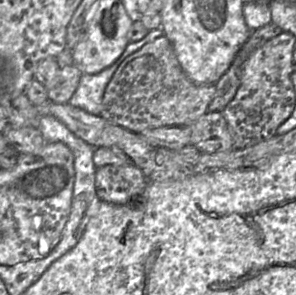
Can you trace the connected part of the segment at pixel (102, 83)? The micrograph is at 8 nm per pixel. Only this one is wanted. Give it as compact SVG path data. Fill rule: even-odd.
M147 37L130 42L121 56L109 67L97 74L83 73L78 88L69 100L69 104L90 114L99 116L103 109L103 95L119 65L132 53L147 44Z

